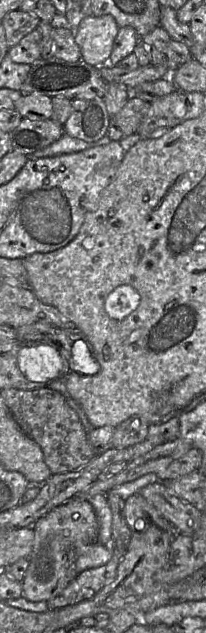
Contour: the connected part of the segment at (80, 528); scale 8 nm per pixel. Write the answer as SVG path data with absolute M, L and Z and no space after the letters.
M73 497L56 506L41 517L34 525L34 542L28 558L29 566L22 581L22 597L31 602L48 601L61 593L79 574L75 568L78 548L98 543L99 525L92 504L83 497Z

